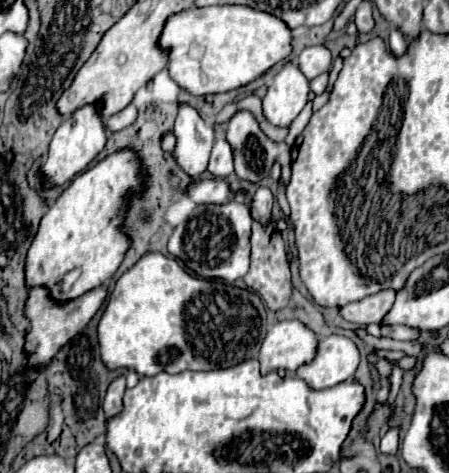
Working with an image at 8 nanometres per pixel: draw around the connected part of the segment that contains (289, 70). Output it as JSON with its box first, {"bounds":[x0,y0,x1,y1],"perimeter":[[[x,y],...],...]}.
{"bounds":[263,62,309,128],"perimeter":[[[287,62],[267,88],[263,98],[263,114],[273,126],[287,128],[299,116],[309,96],[309,80],[301,70]]]}

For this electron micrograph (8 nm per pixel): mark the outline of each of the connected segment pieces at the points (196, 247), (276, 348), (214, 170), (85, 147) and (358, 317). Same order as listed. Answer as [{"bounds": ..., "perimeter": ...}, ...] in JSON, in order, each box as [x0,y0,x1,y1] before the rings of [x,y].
[{"bounds":[169,200,251,282],"perimeter":[[[235,200],[225,206],[197,206],[183,226],[175,226],[169,238],[169,252],[197,276],[235,282],[249,270],[251,222],[249,208]]]},{"bounds":[259,320,317,372],"perimeter":[[[281,320],[265,336],[259,352],[261,372],[289,370],[311,362],[317,348],[317,336],[299,320]]]},{"bounds":[209,140,233,178],"perimeter":[[[217,140],[211,152],[211,160],[209,160],[209,172],[215,178],[227,178],[229,174],[233,174],[233,152],[227,140]]]},{"bounds":[41,102,107,186],"perimeter":[[[101,102],[81,106],[73,114],[69,114],[63,120],[63,124],[57,128],[57,132],[55,132],[55,136],[51,140],[51,146],[49,146],[47,162],[43,164],[43,170],[41,170],[47,176],[47,182],[51,186],[69,182],[73,176],[83,172],[89,166],[89,162],[105,148],[105,144],[107,144],[107,128],[105,128],[101,110],[103,110]]]},{"bounds":[339,290,395,326],"perimeter":[[[383,290],[381,294],[373,294],[359,302],[351,302],[339,308],[339,314],[341,318],[345,318],[355,326],[367,326],[379,322],[389,312],[389,306],[393,306],[393,298],[395,298],[393,290]]]}]

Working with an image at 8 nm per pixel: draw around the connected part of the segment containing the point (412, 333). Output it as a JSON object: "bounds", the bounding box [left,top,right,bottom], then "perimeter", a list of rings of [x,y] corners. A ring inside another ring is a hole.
{"bounds":[381,326,419,342],"perimeter":[[[385,326],[385,328],[381,328],[381,334],[393,338],[393,340],[403,340],[403,342],[419,338],[419,330],[409,328],[409,326]]]}

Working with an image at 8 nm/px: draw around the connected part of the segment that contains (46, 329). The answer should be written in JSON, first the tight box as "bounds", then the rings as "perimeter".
{"bounds":[25,286,107,366],"perimeter":[[[47,286],[31,288],[27,306],[25,306],[25,314],[31,320],[31,328],[29,328],[27,342],[25,342],[25,352],[29,354],[29,364],[31,366],[49,364],[51,358],[57,354],[57,350],[61,350],[61,346],[65,346],[75,334],[79,334],[89,324],[89,320],[103,306],[105,298],[107,298],[107,286],[97,286],[89,292],[85,292],[83,296],[69,300],[69,302],[53,300]]]}

